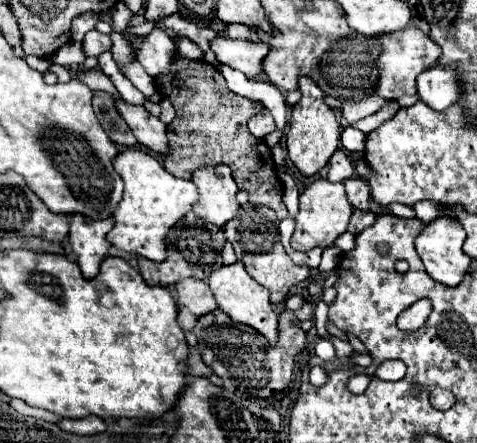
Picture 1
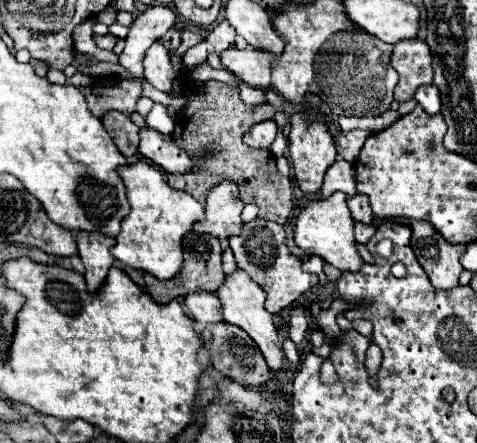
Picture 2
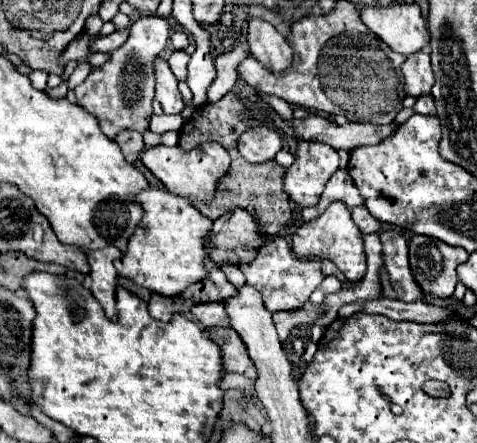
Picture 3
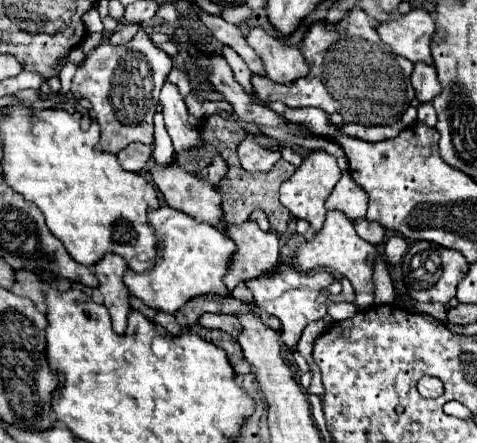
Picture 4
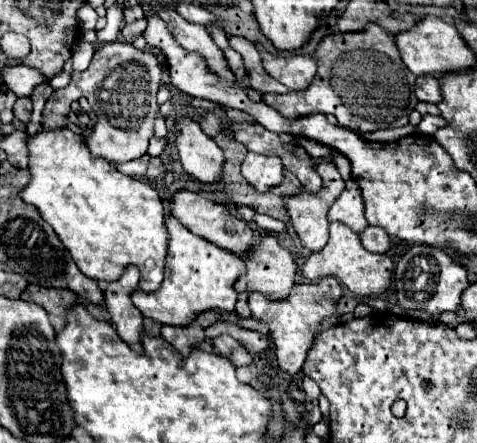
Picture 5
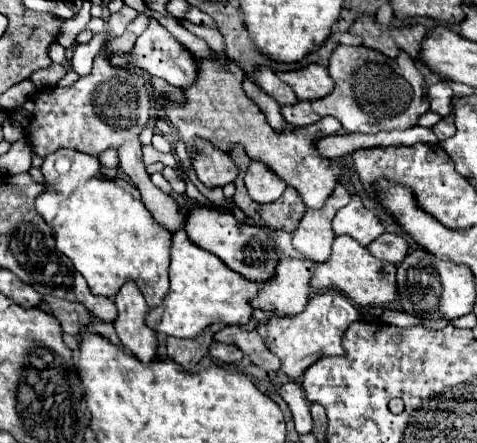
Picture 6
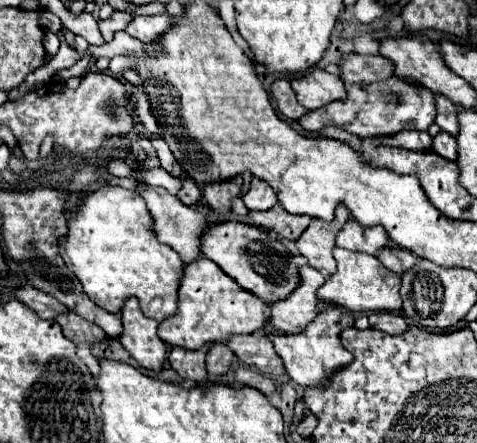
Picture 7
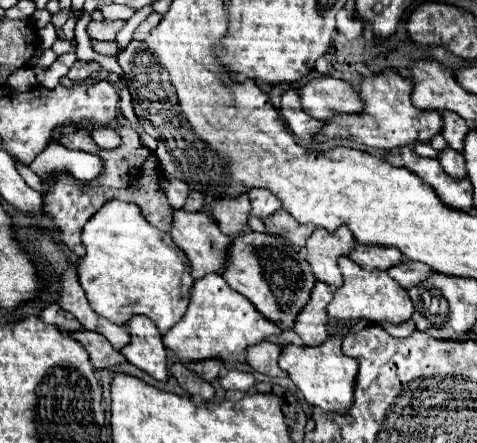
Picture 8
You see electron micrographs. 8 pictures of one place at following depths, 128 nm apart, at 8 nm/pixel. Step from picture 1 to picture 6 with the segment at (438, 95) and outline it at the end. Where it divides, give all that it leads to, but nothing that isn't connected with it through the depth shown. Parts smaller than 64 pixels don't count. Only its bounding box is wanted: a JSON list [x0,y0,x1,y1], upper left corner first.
[432,120,456,144]

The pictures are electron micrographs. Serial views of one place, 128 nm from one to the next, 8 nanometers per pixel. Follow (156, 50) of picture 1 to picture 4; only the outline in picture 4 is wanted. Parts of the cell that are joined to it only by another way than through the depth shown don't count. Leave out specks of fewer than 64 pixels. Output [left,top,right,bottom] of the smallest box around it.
[160,82,204,152]

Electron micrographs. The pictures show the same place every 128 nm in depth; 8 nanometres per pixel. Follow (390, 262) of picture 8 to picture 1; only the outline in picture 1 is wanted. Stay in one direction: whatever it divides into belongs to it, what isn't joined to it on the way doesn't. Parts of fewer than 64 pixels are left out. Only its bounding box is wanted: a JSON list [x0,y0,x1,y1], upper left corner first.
[326,150,360,182]

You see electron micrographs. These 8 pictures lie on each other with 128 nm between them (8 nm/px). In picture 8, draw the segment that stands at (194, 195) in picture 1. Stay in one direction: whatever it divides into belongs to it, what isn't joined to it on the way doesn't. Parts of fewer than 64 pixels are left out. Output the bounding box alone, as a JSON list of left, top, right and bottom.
[162,274,280,362]

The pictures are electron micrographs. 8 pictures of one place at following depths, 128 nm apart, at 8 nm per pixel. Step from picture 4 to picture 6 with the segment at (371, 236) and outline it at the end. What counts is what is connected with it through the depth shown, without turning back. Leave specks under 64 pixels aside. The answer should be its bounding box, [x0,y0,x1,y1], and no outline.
[368,232,408,264]

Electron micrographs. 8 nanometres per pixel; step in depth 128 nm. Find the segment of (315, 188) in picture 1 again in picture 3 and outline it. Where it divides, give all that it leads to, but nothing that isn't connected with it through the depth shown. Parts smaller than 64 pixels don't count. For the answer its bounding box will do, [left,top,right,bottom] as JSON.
[292,202,366,282]

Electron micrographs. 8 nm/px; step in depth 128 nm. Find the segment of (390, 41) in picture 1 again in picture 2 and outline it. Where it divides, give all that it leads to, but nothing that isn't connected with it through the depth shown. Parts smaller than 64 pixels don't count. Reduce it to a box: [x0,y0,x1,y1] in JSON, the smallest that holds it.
[392,40,432,102]

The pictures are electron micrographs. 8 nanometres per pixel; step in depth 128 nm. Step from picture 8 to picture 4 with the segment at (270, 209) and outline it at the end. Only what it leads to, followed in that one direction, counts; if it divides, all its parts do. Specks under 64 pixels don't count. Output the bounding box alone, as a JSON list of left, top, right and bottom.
[238,134,280,172]

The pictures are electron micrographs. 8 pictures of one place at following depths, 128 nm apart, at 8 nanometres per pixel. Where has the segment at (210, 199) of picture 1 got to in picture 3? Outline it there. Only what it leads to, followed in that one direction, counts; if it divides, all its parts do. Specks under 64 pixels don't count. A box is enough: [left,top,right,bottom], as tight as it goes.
[208,210,264,268]

